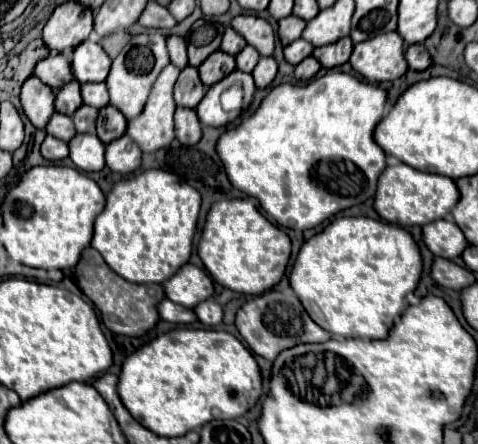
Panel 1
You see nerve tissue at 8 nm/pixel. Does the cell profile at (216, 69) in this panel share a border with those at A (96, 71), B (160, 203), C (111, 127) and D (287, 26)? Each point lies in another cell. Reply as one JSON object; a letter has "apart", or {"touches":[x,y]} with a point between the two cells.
{"A":"apart","B":"apart","C":"apart","D":"apart"}

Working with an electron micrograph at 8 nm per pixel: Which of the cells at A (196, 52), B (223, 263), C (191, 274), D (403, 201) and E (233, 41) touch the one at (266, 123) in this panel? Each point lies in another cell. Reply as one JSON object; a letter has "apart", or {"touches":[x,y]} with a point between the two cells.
{"A":"apart","B":{"touches":[269,218]},"C":"apart","D":{"touches":[377,183]},"E":"apart"}

